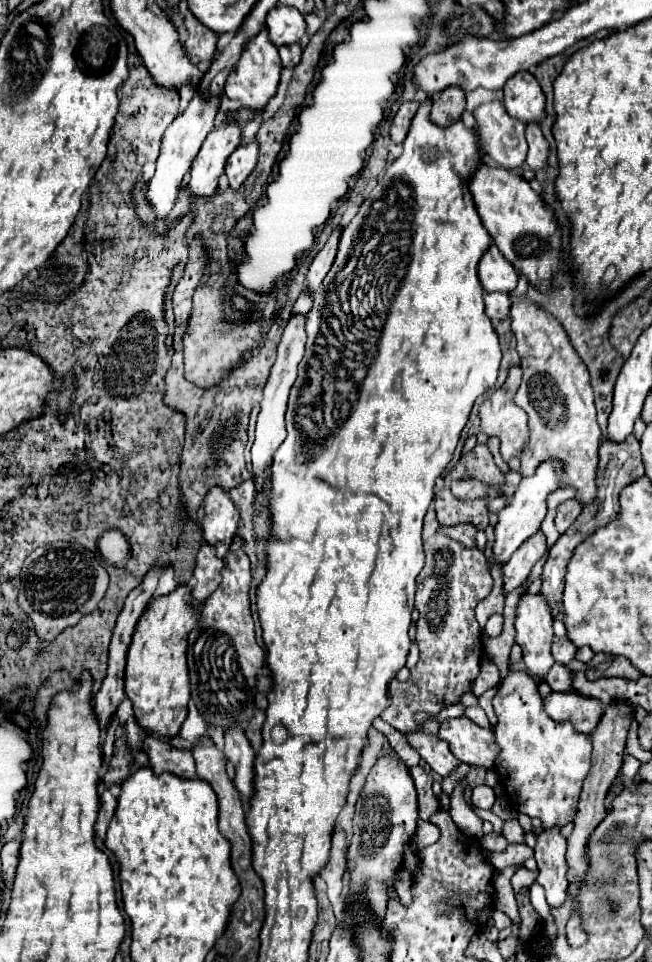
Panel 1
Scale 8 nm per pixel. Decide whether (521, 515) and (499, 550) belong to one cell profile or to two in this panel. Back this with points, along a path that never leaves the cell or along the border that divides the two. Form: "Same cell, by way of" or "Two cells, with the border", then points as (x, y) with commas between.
Same cell, by way of (512, 529)

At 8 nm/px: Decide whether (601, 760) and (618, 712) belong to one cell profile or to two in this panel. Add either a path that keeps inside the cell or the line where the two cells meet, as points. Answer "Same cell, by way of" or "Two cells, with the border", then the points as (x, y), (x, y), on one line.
Same cell, by way of (600, 754), (606, 728)

